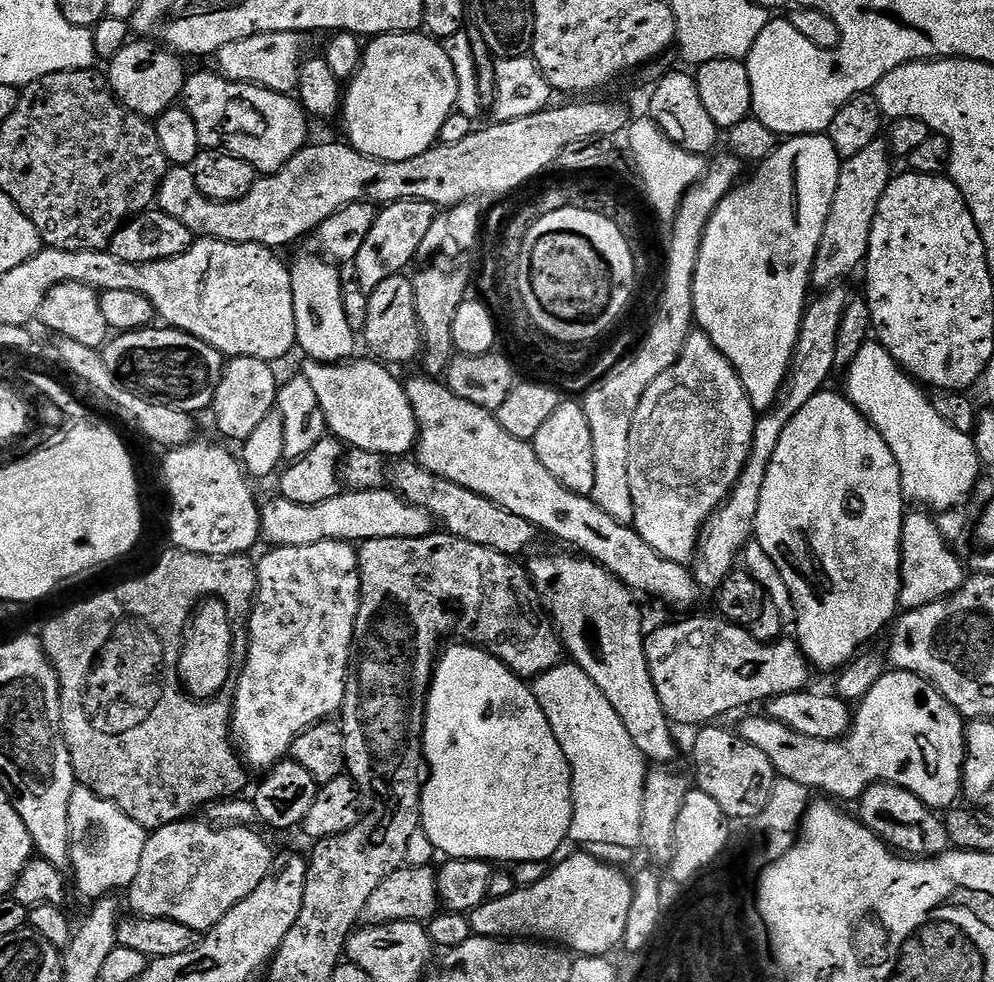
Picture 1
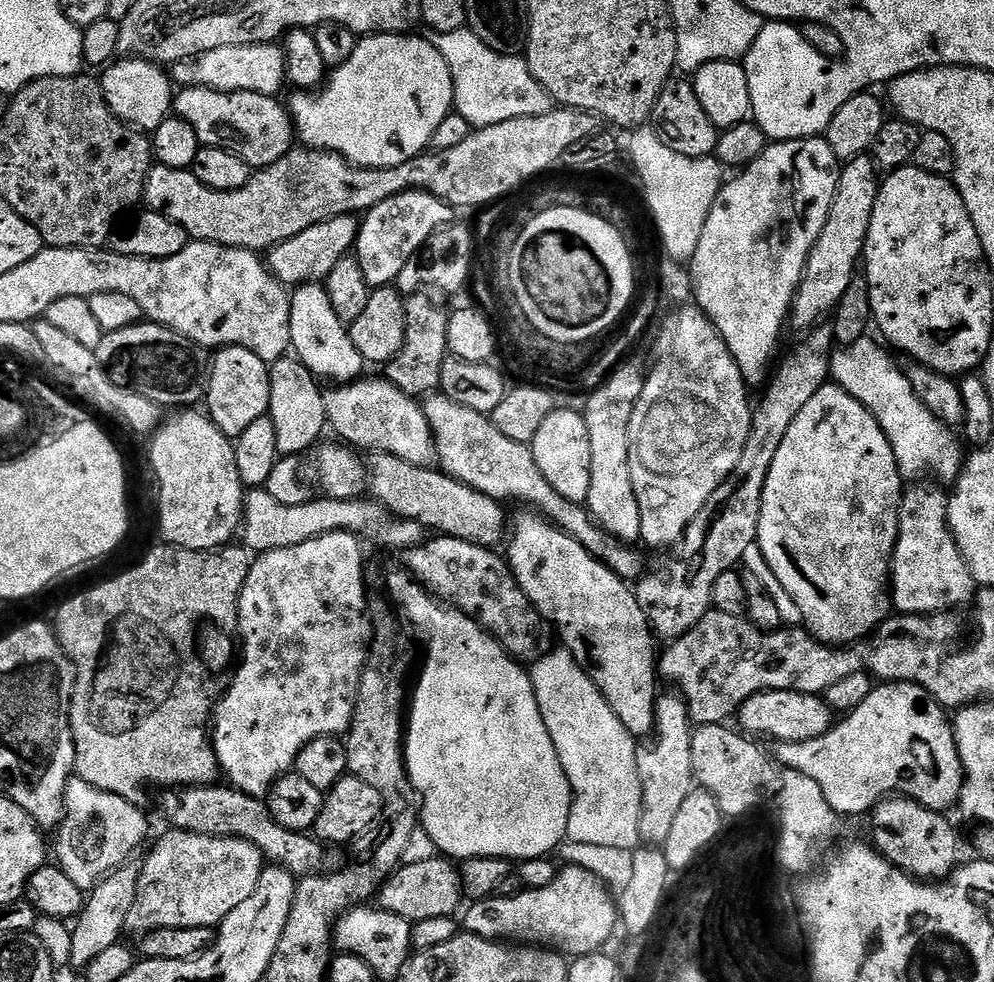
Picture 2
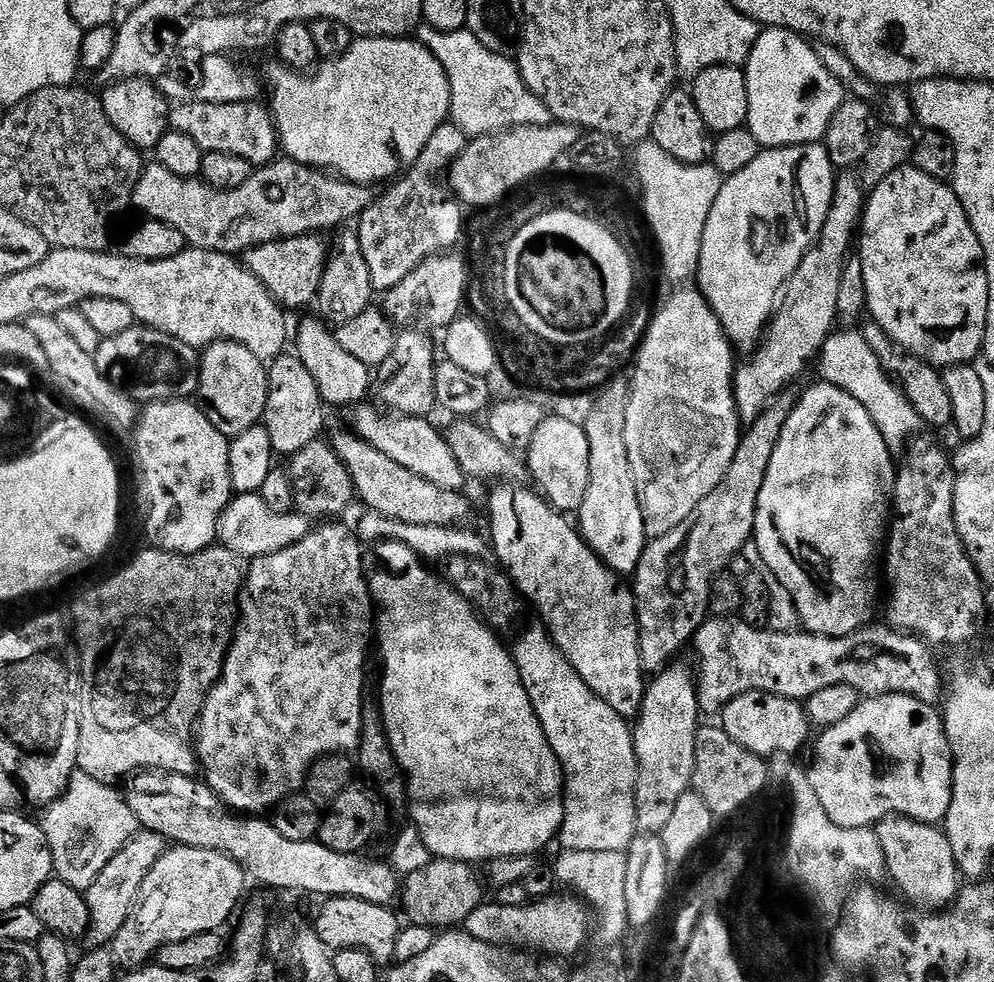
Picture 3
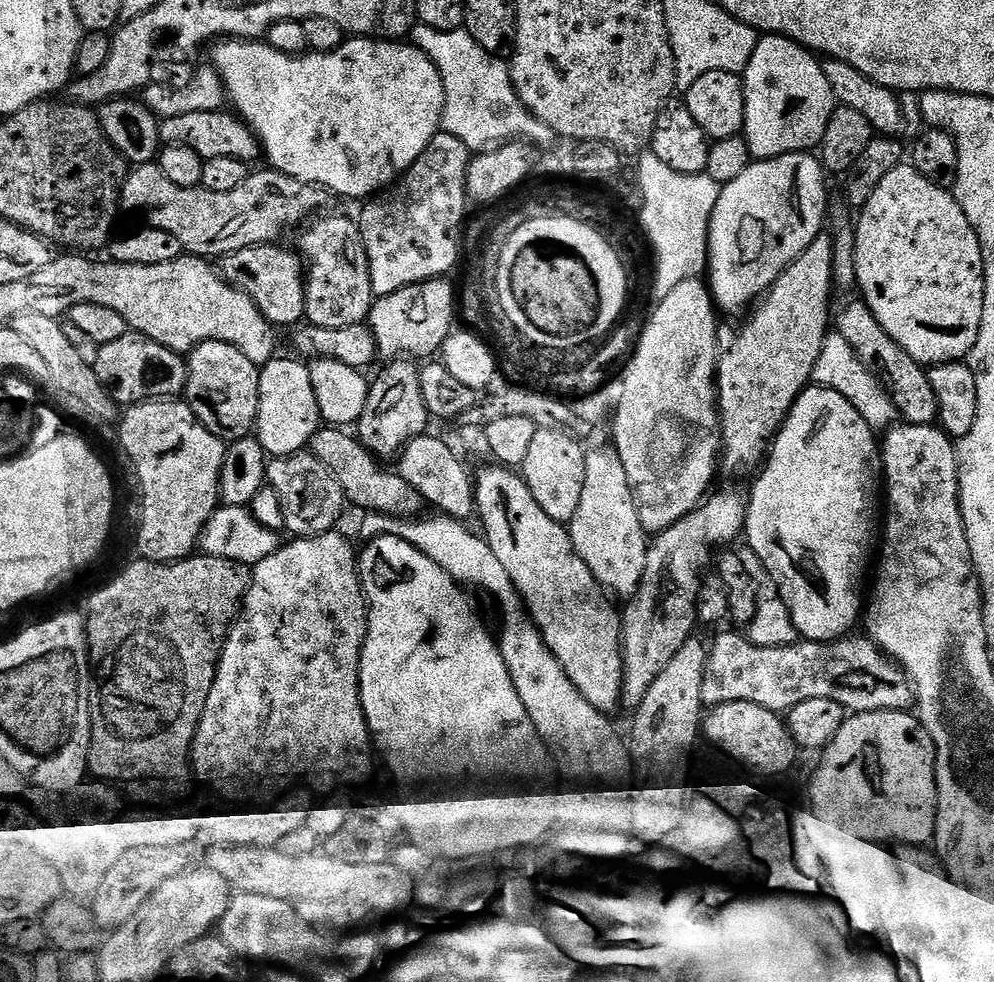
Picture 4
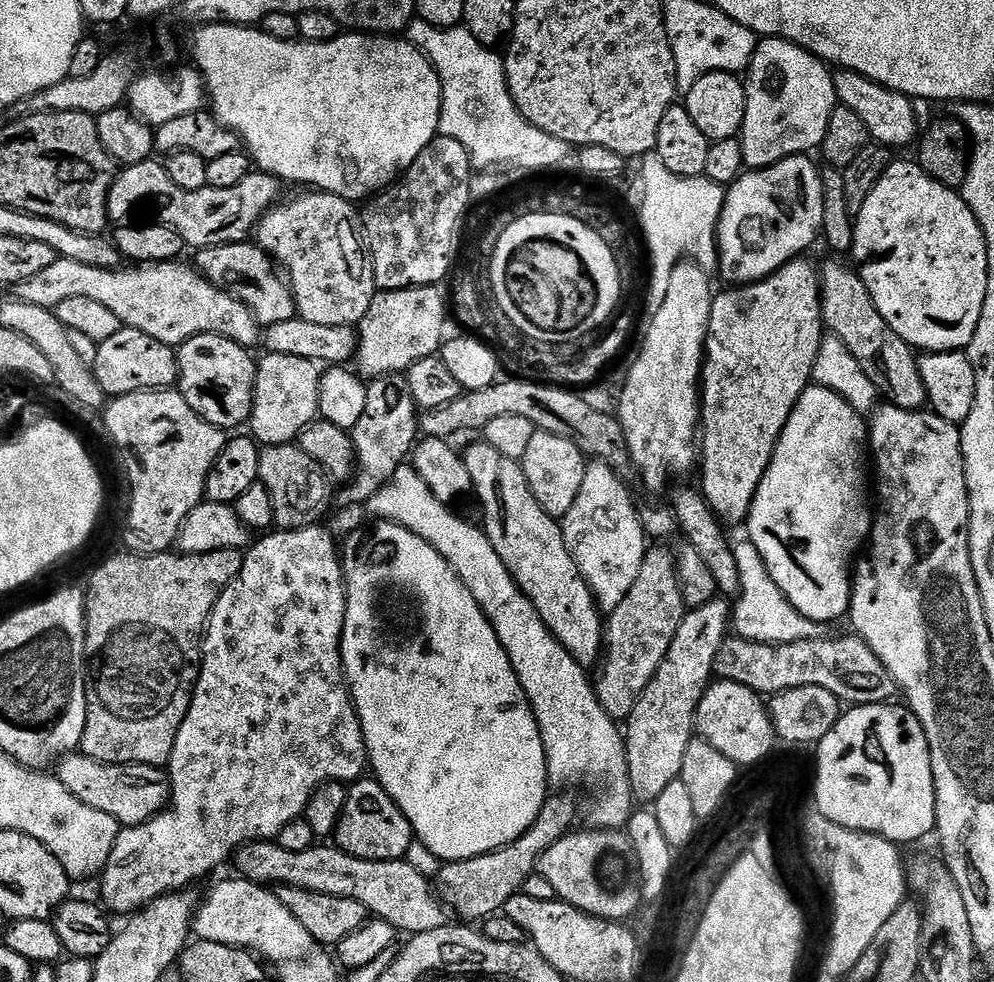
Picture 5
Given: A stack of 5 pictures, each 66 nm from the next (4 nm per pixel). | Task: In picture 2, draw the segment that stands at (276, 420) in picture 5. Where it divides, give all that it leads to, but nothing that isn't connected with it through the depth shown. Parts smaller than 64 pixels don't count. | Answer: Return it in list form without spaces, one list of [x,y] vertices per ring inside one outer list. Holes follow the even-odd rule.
[[[285,358],[277,360],[270,368],[270,406],[268,417],[274,422],[274,434],[278,437],[281,457],[296,458],[299,452],[315,449],[320,435],[329,427],[324,392],[301,360]],[[317,384],[317,385],[316,385]],[[317,439],[317,440],[316,440]]]

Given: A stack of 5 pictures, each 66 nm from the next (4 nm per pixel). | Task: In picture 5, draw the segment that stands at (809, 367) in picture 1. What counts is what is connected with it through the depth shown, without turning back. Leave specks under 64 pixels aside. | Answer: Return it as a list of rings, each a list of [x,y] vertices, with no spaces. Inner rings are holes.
[[[649,547],[634,586],[619,606],[611,609],[606,624],[604,673],[594,680],[598,702],[613,720],[627,721],[634,706],[638,706],[638,698],[642,698],[654,674],[658,674],[658,666],[662,666],[666,650],[670,650],[670,642],[674,642],[685,615],[686,605],[675,555],[664,548]]]

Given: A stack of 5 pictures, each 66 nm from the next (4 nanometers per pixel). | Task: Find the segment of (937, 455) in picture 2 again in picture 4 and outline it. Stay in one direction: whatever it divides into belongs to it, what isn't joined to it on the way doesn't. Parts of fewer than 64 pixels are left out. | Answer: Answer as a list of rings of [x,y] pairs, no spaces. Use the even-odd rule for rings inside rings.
[[[829,331],[828,337],[822,342],[822,354],[818,354],[811,383],[822,388],[838,390],[838,394],[845,396],[862,413],[873,430],[887,430],[897,423],[898,411],[892,401],[891,392],[882,383],[881,377],[871,372],[860,360],[859,353],[840,332]]]

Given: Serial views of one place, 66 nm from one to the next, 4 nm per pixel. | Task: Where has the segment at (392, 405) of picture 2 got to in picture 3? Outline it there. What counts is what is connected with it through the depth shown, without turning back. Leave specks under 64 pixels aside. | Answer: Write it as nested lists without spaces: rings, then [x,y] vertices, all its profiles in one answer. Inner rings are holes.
[[[368,402],[357,405],[354,409],[353,431],[364,441],[370,442],[376,450],[389,455],[394,462],[411,470],[420,478],[426,478],[442,489],[461,491],[468,478],[458,460],[454,458],[447,439],[427,417],[402,416],[384,413],[377,405],[370,406]]]

